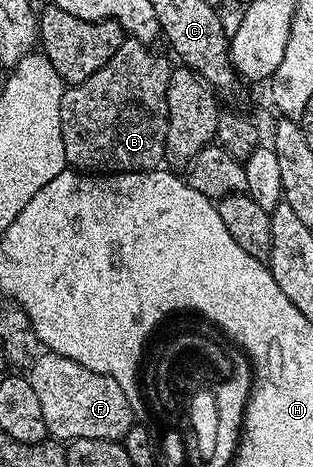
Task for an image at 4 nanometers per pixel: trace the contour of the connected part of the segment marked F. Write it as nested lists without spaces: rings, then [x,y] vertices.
[[[42,352],[28,367],[27,377],[31,388],[35,388],[35,396],[39,396],[39,405],[43,407],[43,420],[54,439],[98,438],[115,442],[124,439],[127,431],[135,425],[130,395],[126,387],[120,382],[111,380],[111,376],[91,372],[91,368],[83,368],[83,364],[75,364],[75,360],[67,360],[58,354]]]

